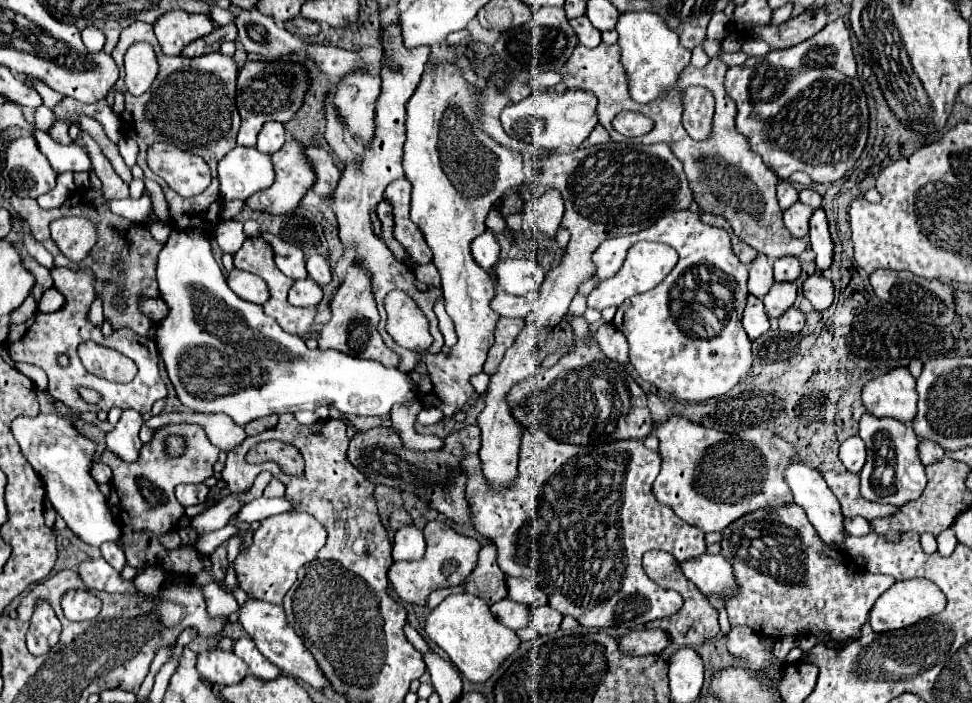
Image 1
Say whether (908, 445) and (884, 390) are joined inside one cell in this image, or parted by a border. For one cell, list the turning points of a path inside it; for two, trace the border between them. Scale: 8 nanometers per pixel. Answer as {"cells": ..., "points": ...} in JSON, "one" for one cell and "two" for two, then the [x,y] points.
{"cells":"two","points":[[867,412],[870,415],[873,415],[874,417],[892,418],[897,419],[898,421],[903,421],[904,423],[911,423]]}

